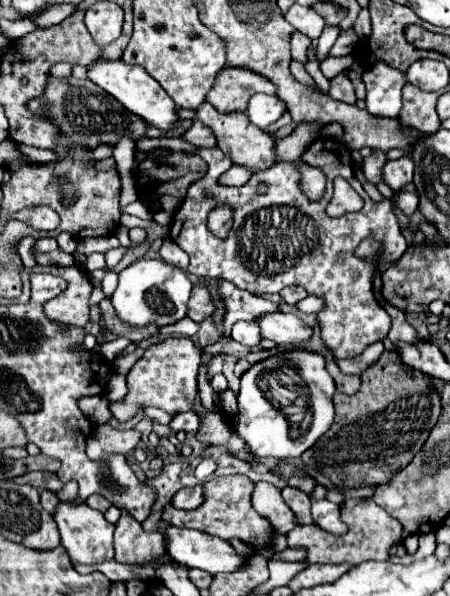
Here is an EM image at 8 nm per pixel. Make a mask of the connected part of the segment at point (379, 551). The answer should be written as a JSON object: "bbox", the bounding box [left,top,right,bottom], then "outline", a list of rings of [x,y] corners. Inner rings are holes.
{"bbox":[287,498,401,564],"outline":[[[351,498],[341,506],[341,520],[347,524],[347,532],[343,536],[335,536],[319,528],[311,526],[295,526],[287,534],[287,544],[291,548],[305,548],[309,564],[361,564],[363,560],[387,560],[389,548],[401,542],[401,524],[389,516],[381,506],[367,498]]]}

